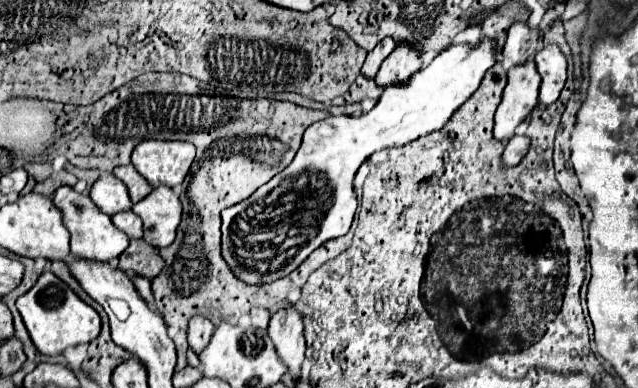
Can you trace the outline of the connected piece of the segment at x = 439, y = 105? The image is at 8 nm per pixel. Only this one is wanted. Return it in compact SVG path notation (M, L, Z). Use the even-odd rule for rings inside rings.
M482 40L478 44L454 44L440 52L430 66L418 70L406 88L386 88L378 104L364 116L330 116L322 122L314 122L306 132L302 146L288 168L276 174L270 182L262 184L250 198L238 202L222 212L222 256L230 264L232 272L248 284L266 284L278 278L288 276L296 270L318 246L324 242L344 236L352 224L356 212L356 194L354 194L354 174L360 164L370 158L374 152L384 148L394 148L408 144L424 134L430 134L458 110L480 86L488 68L496 64L496 54L500 52L498 44L492 40Z

